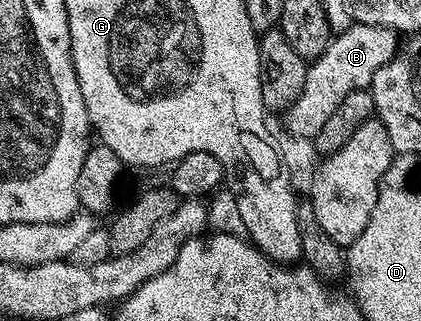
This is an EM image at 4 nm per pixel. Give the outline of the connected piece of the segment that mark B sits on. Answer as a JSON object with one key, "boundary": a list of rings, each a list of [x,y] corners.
{"boundary":[[[354,22],[349,29],[334,34],[325,53],[308,66],[305,85],[285,113],[286,130],[296,137],[314,139],[341,101],[352,91],[366,90],[377,71],[398,54],[400,47],[398,32],[385,26]]]}

